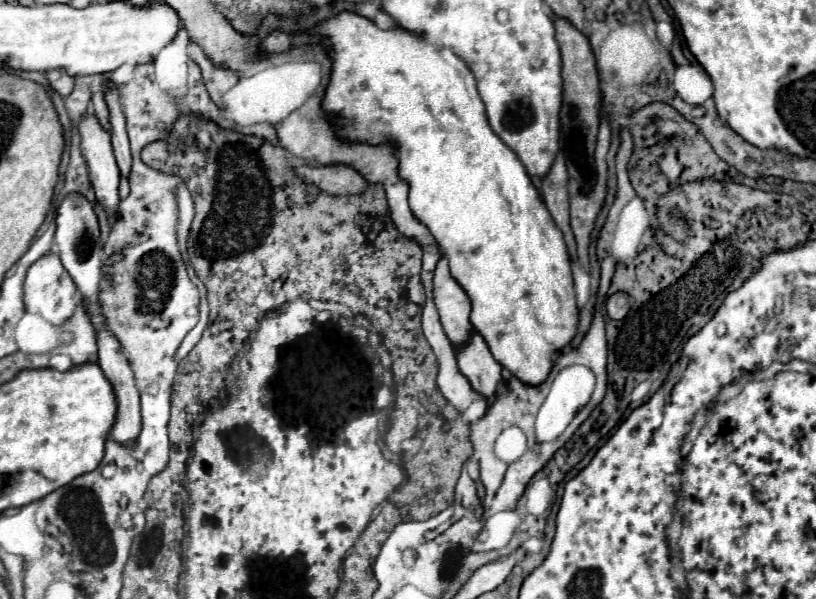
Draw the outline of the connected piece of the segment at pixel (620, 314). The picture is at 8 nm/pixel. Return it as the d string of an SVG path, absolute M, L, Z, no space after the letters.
M614 293L606 303L610 319L624 319L630 311L630 297L626 293Z

